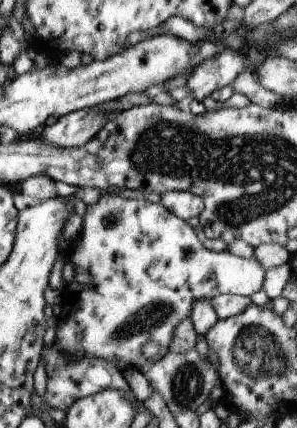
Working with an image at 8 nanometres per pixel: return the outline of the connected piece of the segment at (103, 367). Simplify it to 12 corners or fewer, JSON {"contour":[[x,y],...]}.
{"contour":[[42,350],[45,400],[66,411],[109,389],[134,400],[127,376],[95,357]]}

